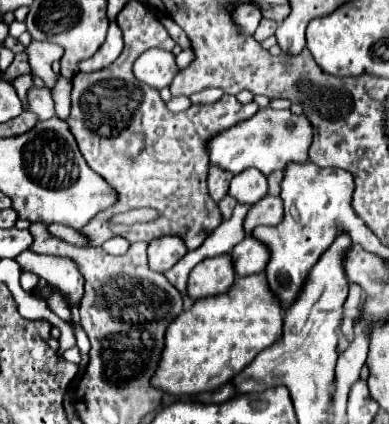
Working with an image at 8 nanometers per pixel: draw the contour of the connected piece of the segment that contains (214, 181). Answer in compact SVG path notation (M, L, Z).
M217 166L209 168L209 196L219 202L229 190L229 182L231 182L231 174L227 174L225 170L219 170Z

